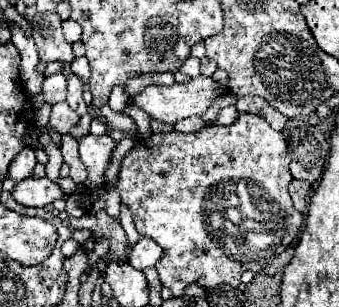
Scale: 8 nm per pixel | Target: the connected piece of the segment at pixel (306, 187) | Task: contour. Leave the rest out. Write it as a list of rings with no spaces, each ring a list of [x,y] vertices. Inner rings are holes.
[[[293,180],[291,186],[289,186],[289,194],[293,198],[293,204],[299,212],[305,212],[307,210],[307,204],[309,204],[309,196],[313,192],[313,186],[309,182],[303,182],[303,180]]]

